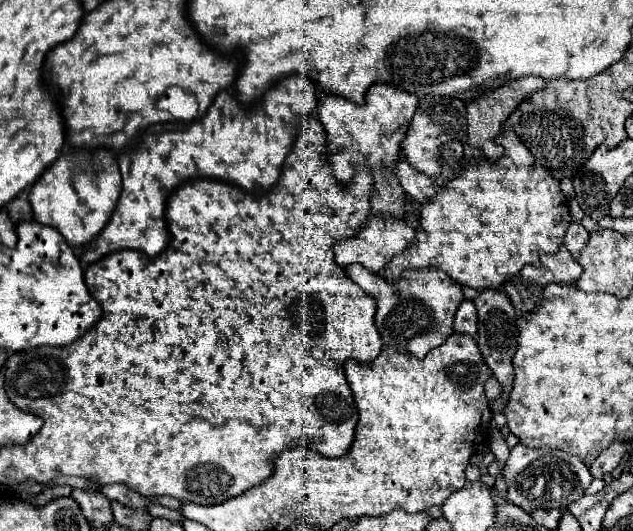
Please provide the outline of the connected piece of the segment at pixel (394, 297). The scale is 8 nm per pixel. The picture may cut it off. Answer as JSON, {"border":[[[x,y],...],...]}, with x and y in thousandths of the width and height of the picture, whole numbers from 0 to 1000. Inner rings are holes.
{"border":[[[551,499],[545,507],[548,522],[564,533],[573,548],[589,556],[596,563],[596,589],[592,589],[592,612],[599,620],[599,631],[608,650],[637,657],[652,665],[659,676],[671,672],[684,653],[694,653],[703,646],[703,638],[716,627],[716,597],[722,578],[731,567],[731,548],[722,529],[716,529],[706,514],[697,507],[659,507],[659,510],[640,510],[633,529],[618,540],[611,529],[602,525],[602,518],[586,514],[577,518],[573,499]]]}

